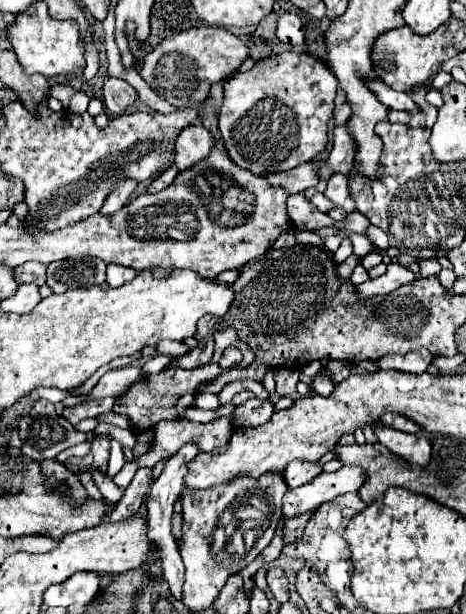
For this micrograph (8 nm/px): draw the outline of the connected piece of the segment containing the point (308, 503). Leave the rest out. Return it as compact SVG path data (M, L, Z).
M343 466L341 470L331 474L319 474L311 482L287 492L281 514L283 518L295 518L305 512L317 510L323 502L329 502L347 492L357 492L363 482L365 474L361 472L361 468L353 466Z

